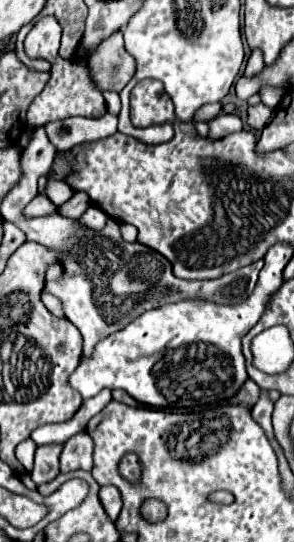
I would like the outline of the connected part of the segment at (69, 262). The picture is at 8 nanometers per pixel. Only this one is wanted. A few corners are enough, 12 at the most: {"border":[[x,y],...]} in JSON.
{"border":[[55,210],[37,244],[61,256],[47,282],[83,336],[83,356],[143,312],[199,296],[249,298],[259,260],[217,280]]}

